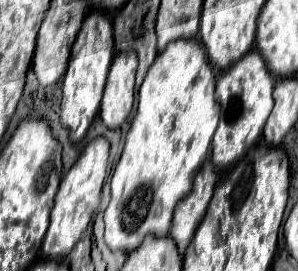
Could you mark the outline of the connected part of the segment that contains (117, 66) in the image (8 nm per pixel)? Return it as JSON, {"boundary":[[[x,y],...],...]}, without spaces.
{"boundary":[[[134,51],[116,53],[100,105],[100,119],[108,129],[120,129],[134,105],[134,75],[138,57]]]}

